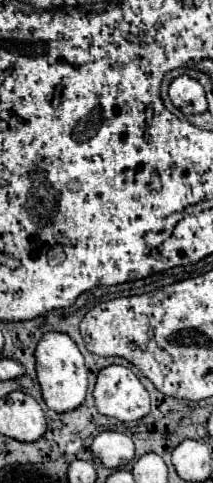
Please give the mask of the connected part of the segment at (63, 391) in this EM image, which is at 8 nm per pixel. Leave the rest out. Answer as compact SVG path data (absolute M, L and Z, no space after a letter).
M46 333L36 347L36 361L38 361L38 381L42 387L42 397L48 409L66 413L80 407L86 399L88 389L88 373L84 365L84 357L78 351L76 343L64 333Z

